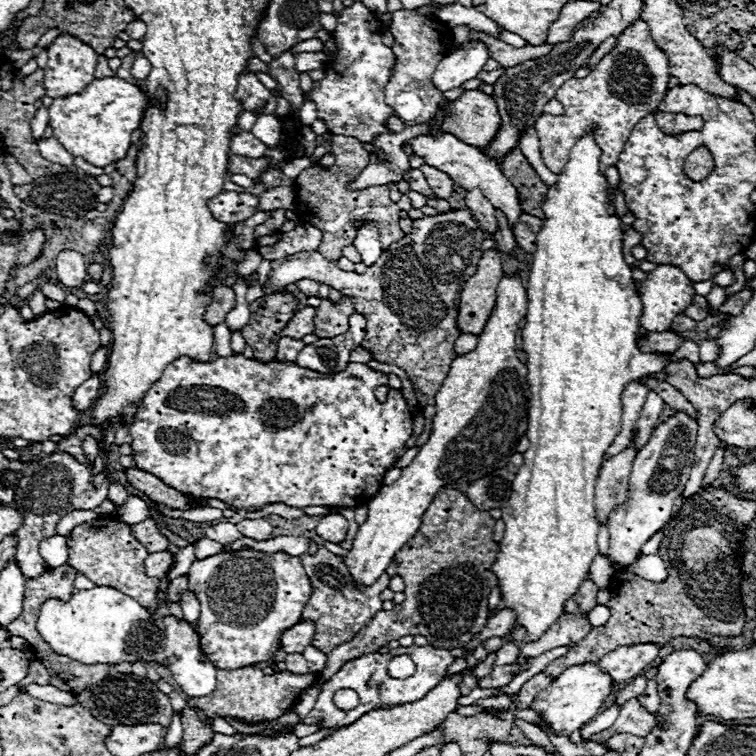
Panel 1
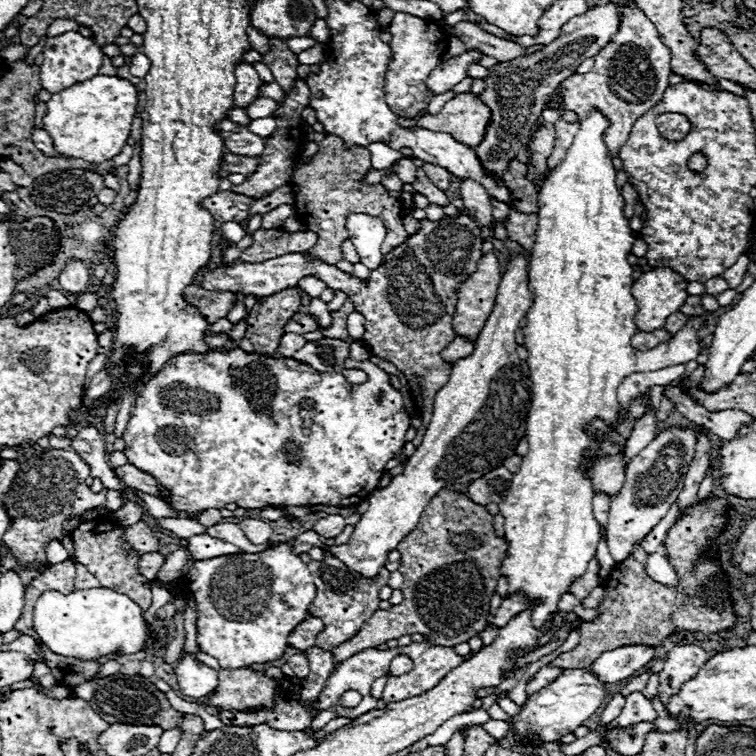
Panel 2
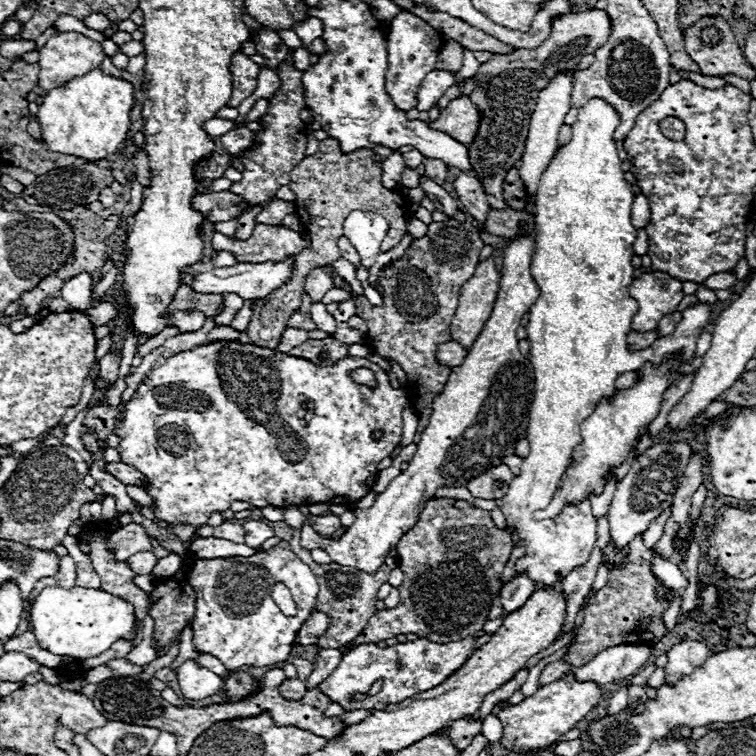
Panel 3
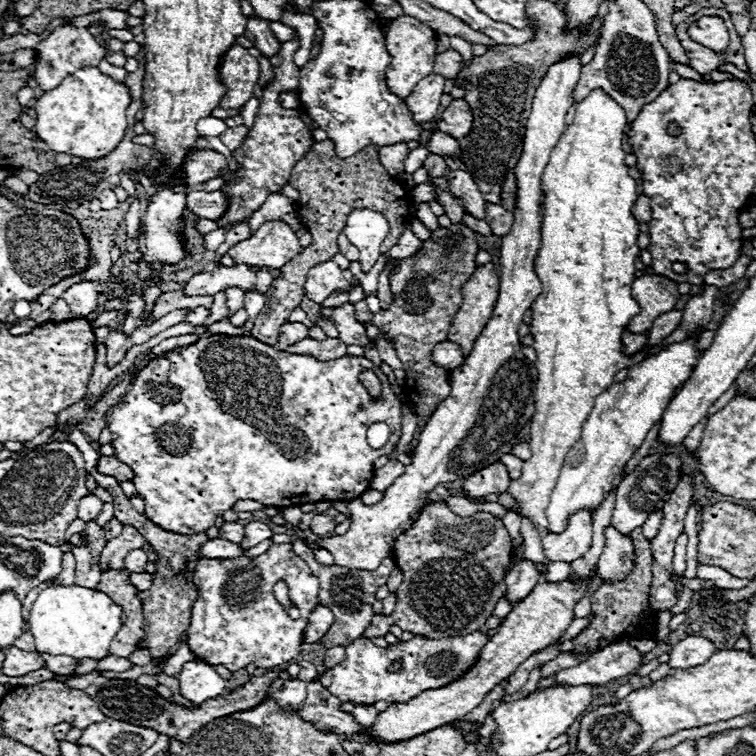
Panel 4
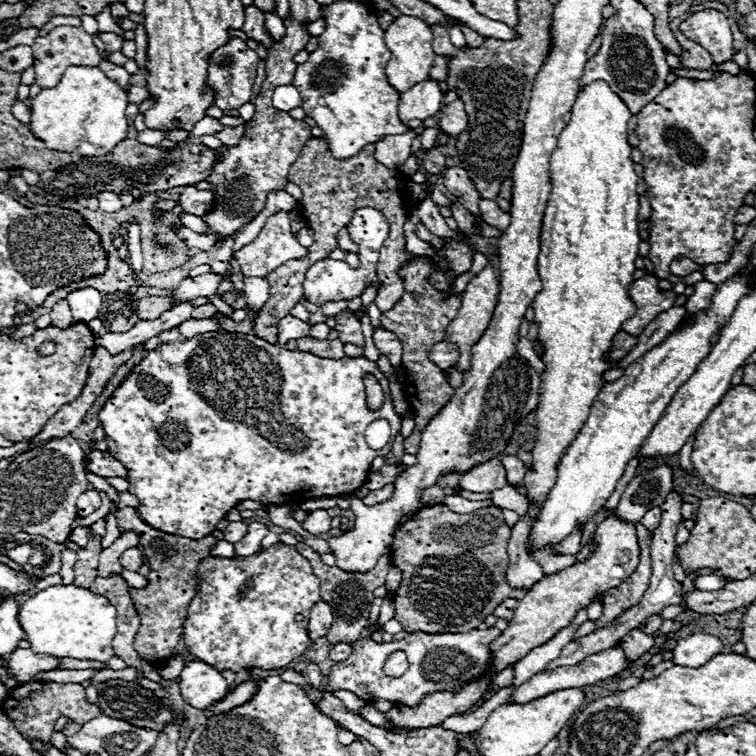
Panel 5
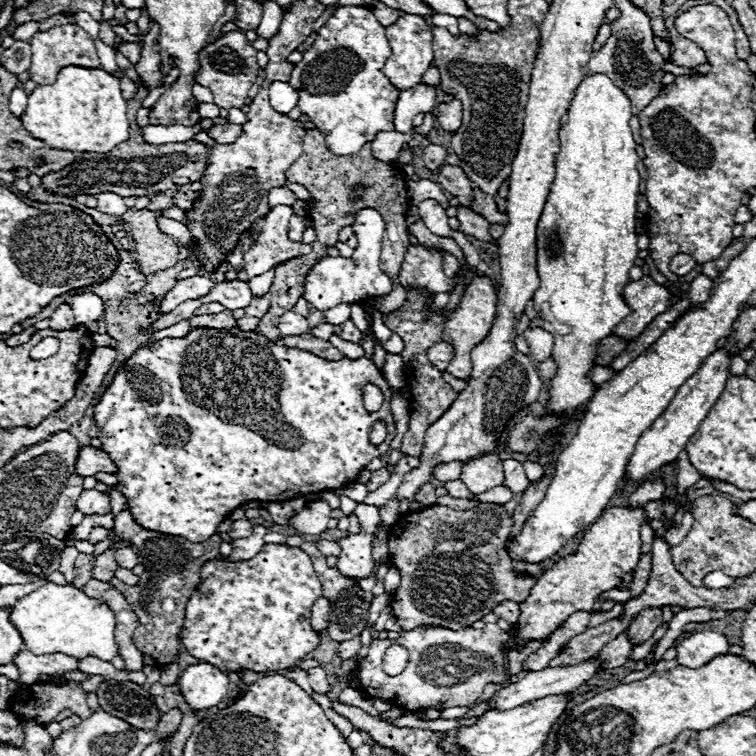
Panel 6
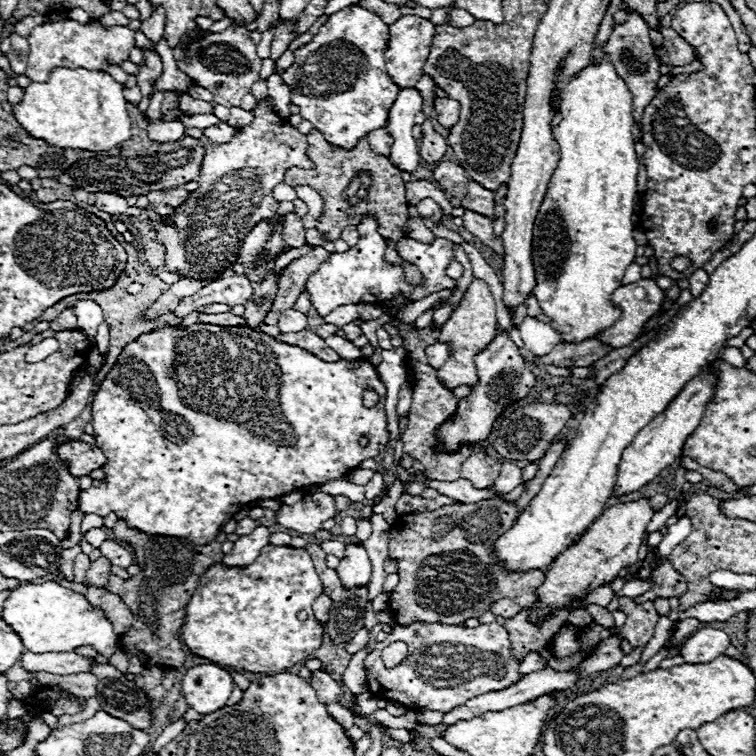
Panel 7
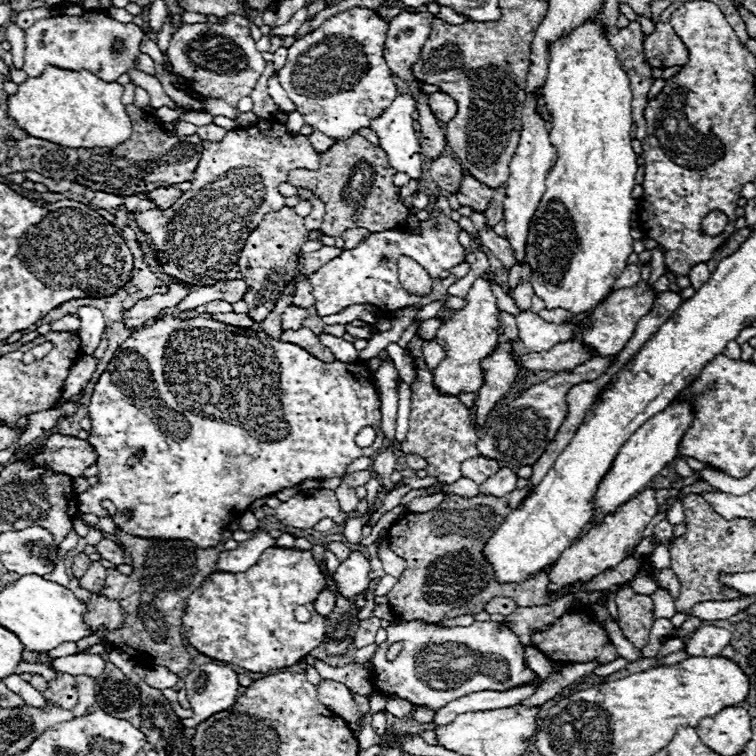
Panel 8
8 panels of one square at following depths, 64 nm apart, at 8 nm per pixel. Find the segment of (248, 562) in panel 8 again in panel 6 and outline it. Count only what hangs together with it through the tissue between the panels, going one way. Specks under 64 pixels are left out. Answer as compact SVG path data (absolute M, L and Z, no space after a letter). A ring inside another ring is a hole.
M256 524L256 528L252 530L250 536L232 542L234 550L232 550L232 554L226 560L234 560L236 562L236 560L250 560L250 558L254 558L262 550L262 546L264 546L266 532L268 532L268 528Z

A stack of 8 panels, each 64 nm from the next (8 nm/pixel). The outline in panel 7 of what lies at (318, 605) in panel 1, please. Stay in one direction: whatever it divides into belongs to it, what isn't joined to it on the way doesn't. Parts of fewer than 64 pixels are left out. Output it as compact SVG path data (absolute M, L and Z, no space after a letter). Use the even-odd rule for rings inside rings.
M308 542L306 552L312 556L312 562L316 564L316 572L320 572L320 580L324 584L324 594L332 598L332 612L330 620L324 626L324 632L332 638L332 642L344 644L352 640L356 632L364 626L362 618L368 604L368 584L360 588L346 588L336 570L326 566L326 554L318 544Z

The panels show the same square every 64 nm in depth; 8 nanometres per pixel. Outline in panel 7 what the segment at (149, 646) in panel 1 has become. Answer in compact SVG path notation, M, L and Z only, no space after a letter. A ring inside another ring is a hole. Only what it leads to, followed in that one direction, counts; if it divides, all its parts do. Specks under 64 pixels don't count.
M56 582L20 584L20 588L6 600L2 618L22 638L26 650L34 654L74 652L80 646L92 646L100 656L110 658L120 648L118 636L112 632L112 622L104 616L104 612L94 608L84 594ZM200 664L182 676L182 694L188 706L200 714L222 708L232 688L232 676L218 664Z

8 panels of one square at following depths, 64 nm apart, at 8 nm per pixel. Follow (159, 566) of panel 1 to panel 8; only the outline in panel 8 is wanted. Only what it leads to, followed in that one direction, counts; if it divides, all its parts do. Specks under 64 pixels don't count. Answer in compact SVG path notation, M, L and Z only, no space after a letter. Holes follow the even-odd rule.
M110 538L100 540L94 548L100 552L102 560L108 560L108 562L112 562L112 564L126 564L126 560L128 560L126 554L122 552L122 548L120 548L114 540L110 540Z

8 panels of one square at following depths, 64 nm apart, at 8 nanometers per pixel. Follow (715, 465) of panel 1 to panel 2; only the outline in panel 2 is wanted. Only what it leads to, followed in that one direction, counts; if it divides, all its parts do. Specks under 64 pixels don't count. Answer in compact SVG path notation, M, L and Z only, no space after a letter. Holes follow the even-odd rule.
M709 468L706 472L706 476L700 483L700 487L697 494L698 501L704 501L710 497L710 494L714 488L715 477L712 476L713 468Z

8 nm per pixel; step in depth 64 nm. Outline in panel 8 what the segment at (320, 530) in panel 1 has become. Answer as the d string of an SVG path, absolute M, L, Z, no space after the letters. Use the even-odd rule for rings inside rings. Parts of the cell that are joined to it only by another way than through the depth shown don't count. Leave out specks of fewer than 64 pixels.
M304 490L292 500L282 502L280 508L276 508L276 518L282 526L310 530L322 518L332 518L342 526L346 514L340 510L332 490Z

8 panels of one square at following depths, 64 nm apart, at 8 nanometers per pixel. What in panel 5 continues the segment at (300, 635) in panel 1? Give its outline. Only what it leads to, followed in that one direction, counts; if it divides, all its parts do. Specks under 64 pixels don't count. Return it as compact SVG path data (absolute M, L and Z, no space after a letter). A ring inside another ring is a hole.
M324 600L316 602L316 606L314 606L312 612L310 612L308 636L312 636L312 640L316 640L316 638L320 638L320 636L326 636L328 628L332 626L332 620L334 620L334 618L332 618L330 606L328 606Z

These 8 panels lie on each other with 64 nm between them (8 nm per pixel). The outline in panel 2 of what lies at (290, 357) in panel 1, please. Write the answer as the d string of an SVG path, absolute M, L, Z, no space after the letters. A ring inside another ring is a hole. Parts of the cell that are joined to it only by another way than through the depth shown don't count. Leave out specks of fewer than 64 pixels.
M284 334L280 338L280 346L278 346L278 356L292 356L292 352L296 352L296 348L302 348L306 344L304 336L298 336L298 334Z

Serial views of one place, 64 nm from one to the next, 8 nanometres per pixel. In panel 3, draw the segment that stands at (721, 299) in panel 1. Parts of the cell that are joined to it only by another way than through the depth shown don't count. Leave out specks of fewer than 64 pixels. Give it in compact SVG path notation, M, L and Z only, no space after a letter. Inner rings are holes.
M720 272L720 274L714 274L708 280L704 280L704 286L710 290L726 290L734 284L736 284L736 278L732 276L732 272Z

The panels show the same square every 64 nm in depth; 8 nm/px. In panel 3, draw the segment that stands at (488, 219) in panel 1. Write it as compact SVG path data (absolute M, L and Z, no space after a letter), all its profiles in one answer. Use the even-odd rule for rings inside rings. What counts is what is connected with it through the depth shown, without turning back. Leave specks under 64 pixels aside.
M458 174L458 178L454 180L454 190L458 194L458 200L466 208L464 212L470 218L474 218L474 220L484 224L486 218L488 218L488 212L490 212L490 204L486 200L484 186L474 176Z

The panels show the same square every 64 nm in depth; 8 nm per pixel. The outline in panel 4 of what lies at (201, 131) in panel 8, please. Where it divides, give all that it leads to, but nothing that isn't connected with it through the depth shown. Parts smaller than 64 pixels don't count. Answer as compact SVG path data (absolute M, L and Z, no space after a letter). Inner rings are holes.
M236 126L236 128L228 128L224 134L220 134L220 140L228 146L228 150L236 150L240 148L240 144L246 140L248 136L248 128L246 126Z

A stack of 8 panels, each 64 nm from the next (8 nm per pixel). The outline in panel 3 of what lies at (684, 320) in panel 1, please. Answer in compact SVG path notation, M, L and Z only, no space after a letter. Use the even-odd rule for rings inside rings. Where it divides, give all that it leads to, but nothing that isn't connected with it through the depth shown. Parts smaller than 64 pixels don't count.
M672 312L672 314L664 316L664 318L660 320L660 324L658 324L658 332L660 332L662 336L672 334L672 332L676 330L676 326L680 324L680 320L682 320L682 312Z

